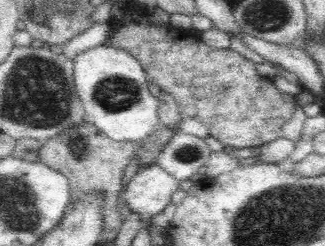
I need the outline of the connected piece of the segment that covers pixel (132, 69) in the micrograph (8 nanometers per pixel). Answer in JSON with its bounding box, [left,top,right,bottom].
[73,45,159,142]

